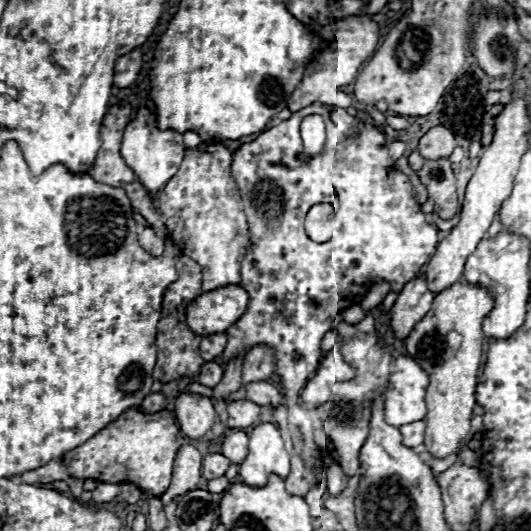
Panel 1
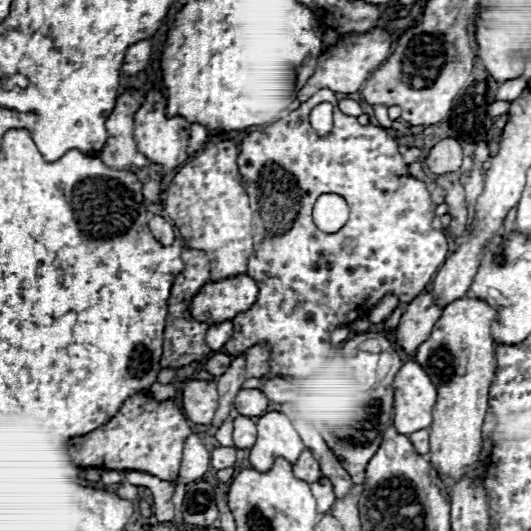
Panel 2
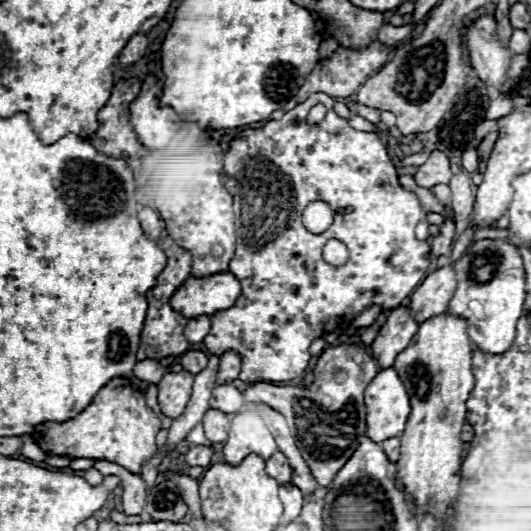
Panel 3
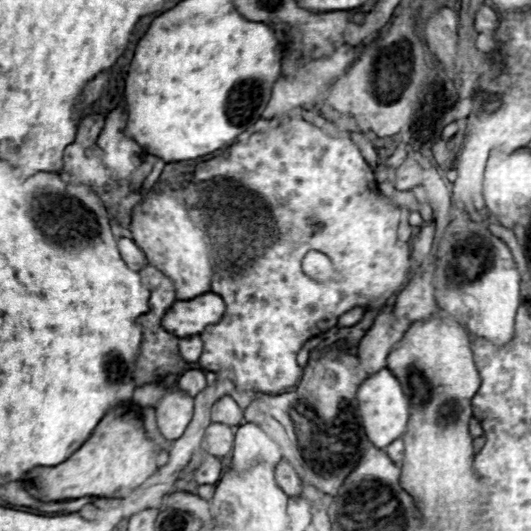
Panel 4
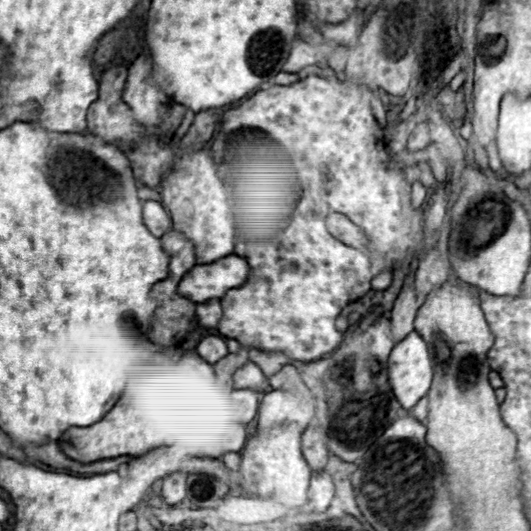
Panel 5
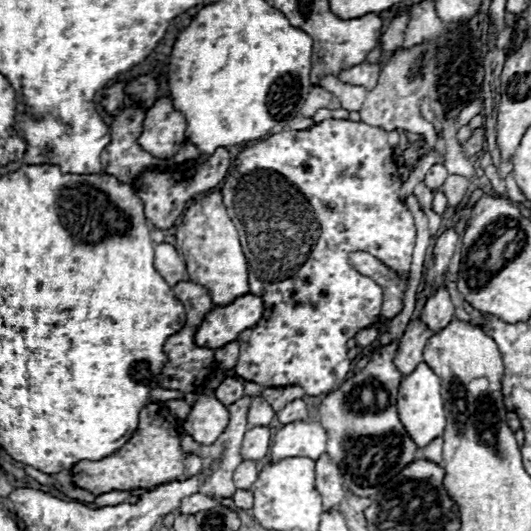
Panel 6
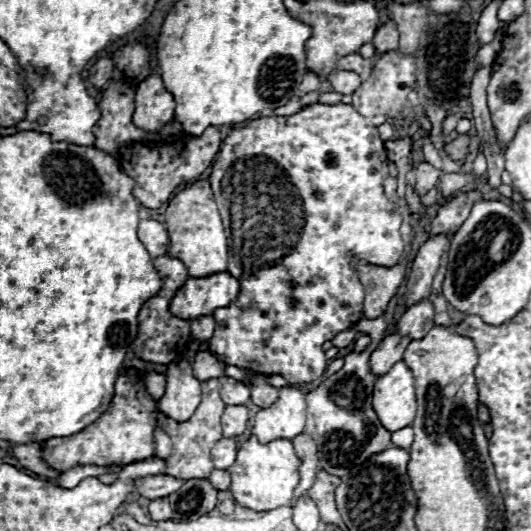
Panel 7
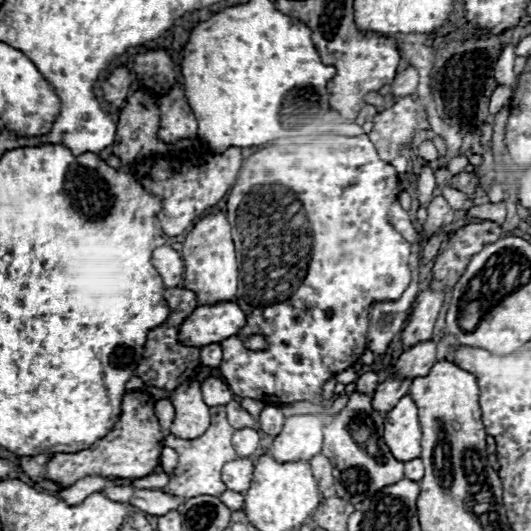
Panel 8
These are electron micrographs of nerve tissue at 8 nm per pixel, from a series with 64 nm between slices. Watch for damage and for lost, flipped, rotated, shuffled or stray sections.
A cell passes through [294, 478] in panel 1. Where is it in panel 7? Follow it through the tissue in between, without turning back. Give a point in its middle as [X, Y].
[306, 447]

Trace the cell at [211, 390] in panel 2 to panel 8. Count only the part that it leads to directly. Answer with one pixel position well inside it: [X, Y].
[192, 414]

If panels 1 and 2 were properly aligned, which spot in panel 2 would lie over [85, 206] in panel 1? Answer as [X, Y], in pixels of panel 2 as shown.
[95, 194]

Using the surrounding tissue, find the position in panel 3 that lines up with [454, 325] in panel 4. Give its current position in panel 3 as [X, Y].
[456, 328]

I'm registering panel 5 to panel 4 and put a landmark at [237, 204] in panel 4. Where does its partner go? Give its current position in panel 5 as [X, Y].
[262, 156]

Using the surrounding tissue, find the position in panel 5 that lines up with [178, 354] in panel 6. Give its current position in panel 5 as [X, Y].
[161, 303]

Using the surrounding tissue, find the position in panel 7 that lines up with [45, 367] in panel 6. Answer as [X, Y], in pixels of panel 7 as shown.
[32, 330]

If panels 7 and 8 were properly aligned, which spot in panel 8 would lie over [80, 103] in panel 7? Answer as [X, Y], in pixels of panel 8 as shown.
[101, 118]

